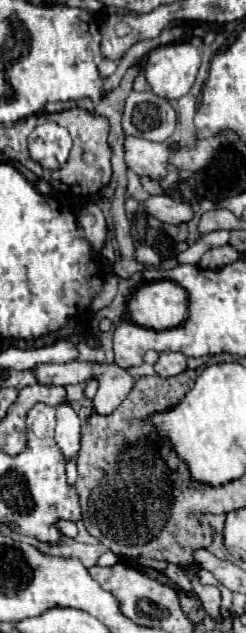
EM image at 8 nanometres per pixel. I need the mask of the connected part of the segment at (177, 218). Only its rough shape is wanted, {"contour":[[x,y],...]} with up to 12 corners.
{"contour":[[150,196],[146,202],[126,200],[128,215],[148,212],[166,224],[194,218],[190,202],[170,196]]}

